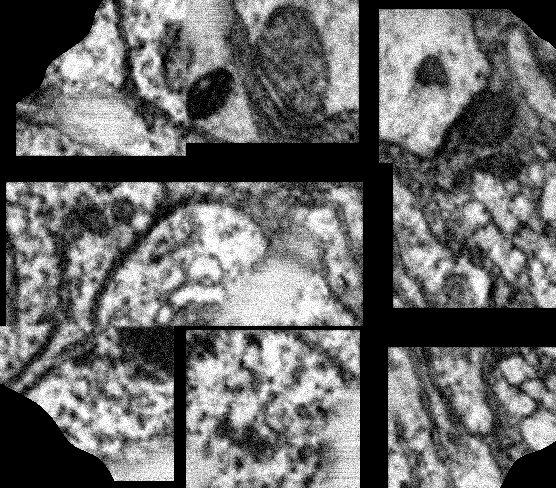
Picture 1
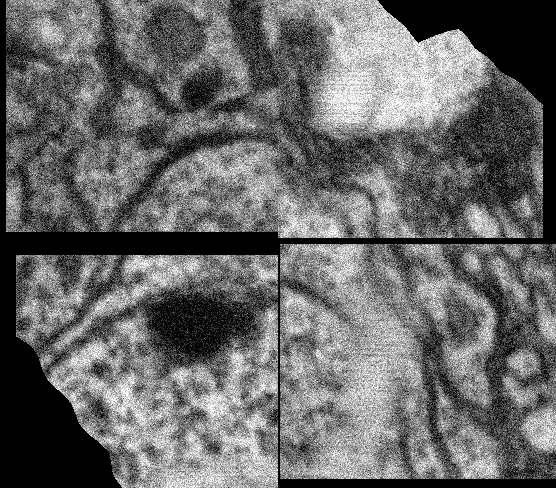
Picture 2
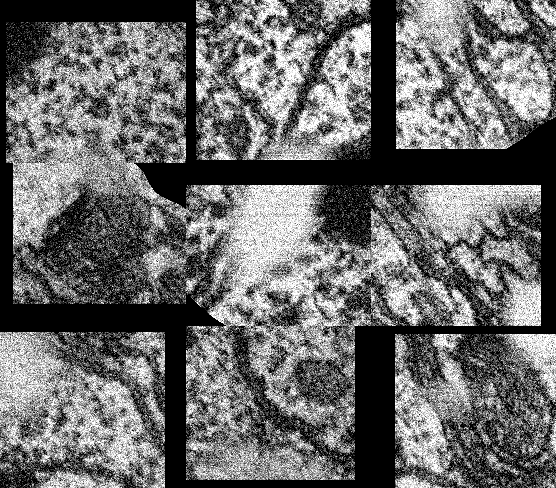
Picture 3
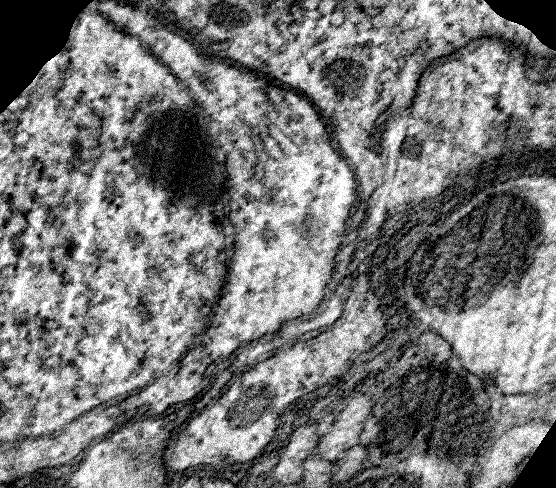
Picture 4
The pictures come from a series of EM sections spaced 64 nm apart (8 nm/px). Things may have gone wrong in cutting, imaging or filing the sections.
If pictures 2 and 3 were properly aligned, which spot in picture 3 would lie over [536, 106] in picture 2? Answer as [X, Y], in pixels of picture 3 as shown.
[137, 207]

